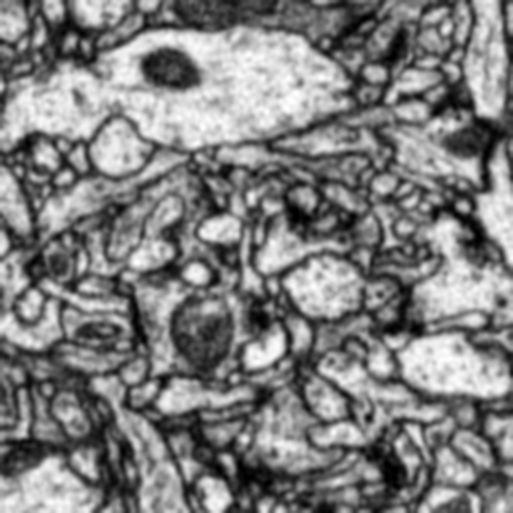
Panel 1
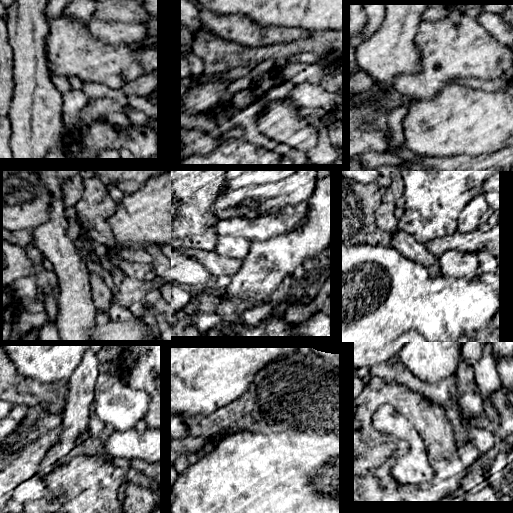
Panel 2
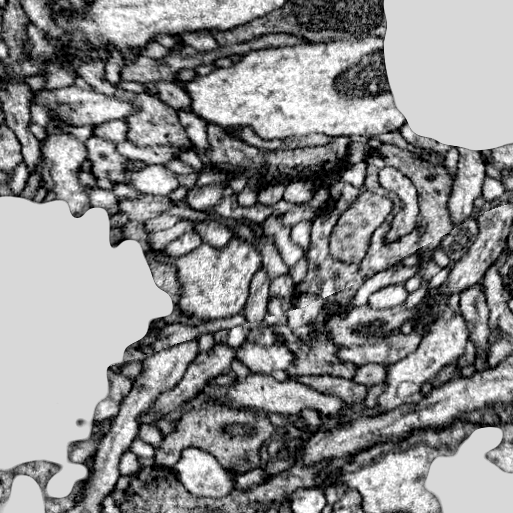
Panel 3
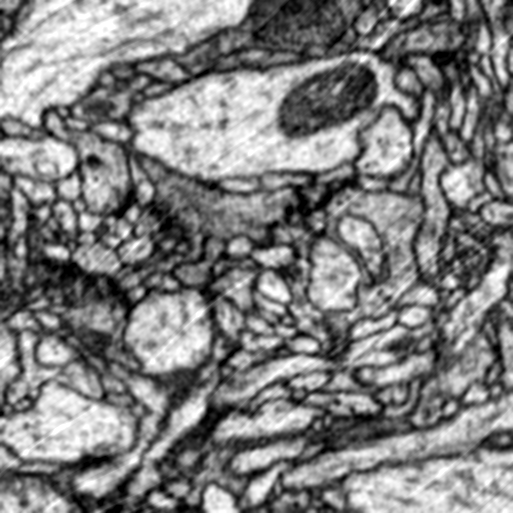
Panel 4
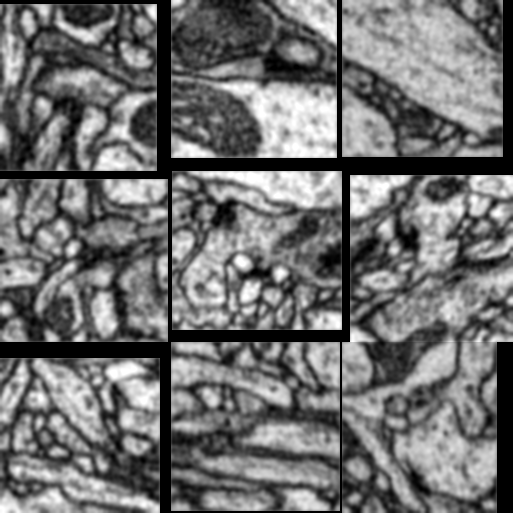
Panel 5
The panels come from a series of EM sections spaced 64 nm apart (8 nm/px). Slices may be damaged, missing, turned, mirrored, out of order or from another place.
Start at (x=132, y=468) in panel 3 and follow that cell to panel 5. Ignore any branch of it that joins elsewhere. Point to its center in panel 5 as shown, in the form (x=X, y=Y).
(x=373, y=508)

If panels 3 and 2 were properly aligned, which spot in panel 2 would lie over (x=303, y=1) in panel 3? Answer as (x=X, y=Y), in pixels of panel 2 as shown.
(x=269, y=393)

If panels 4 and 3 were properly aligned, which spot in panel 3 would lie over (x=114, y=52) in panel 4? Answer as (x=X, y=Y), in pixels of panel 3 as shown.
(x=168, y=29)

